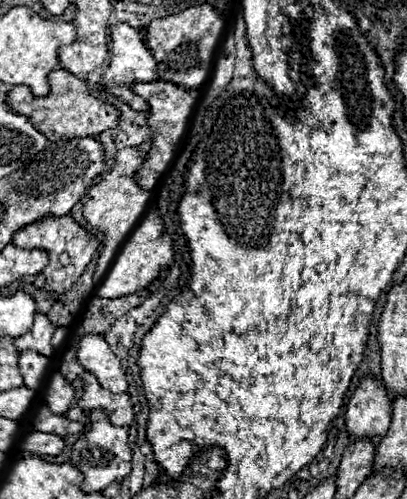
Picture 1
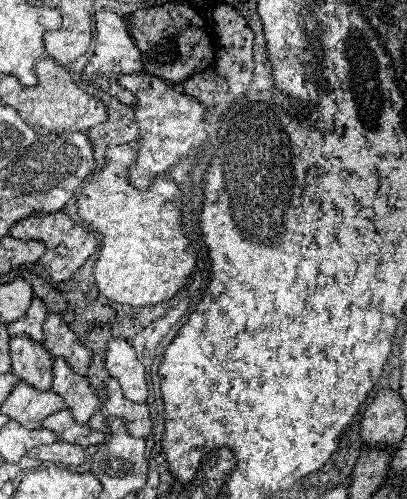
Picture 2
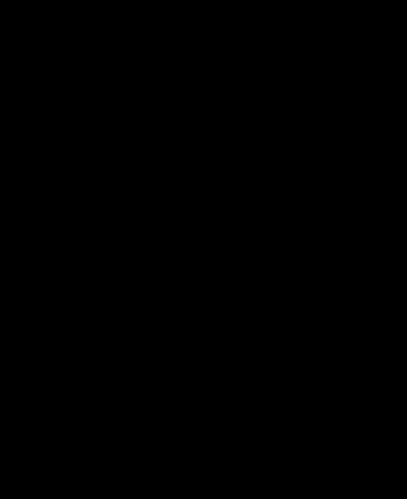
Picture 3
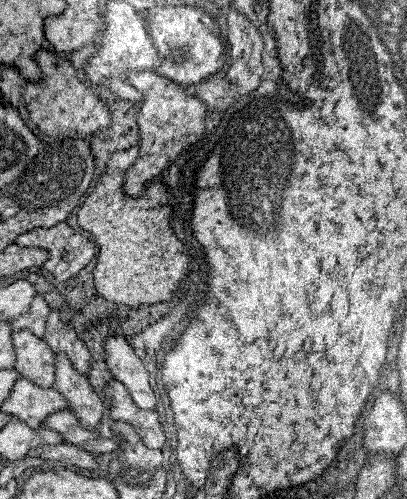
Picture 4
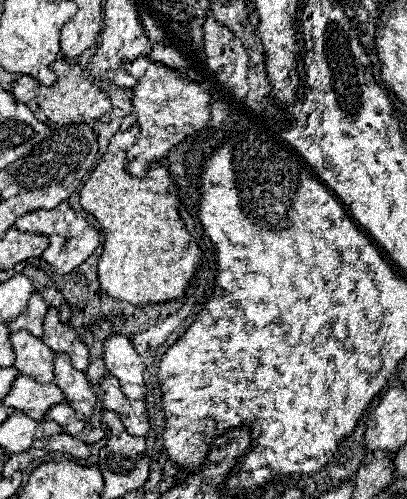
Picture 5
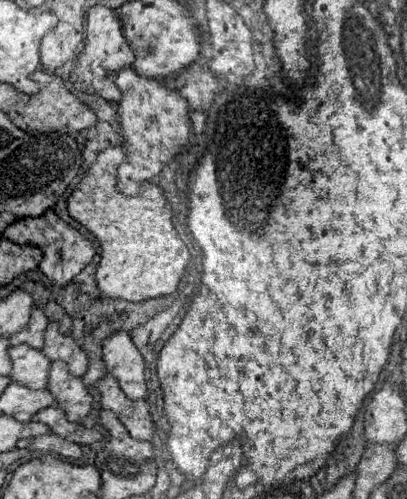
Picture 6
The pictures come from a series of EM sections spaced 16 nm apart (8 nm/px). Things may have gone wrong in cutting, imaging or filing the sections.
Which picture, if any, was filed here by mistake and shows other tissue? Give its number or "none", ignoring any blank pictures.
none

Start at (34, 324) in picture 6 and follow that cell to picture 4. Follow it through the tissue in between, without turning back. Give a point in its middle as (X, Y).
(34, 319)

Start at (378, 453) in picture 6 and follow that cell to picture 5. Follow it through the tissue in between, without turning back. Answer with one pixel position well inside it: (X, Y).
(375, 472)

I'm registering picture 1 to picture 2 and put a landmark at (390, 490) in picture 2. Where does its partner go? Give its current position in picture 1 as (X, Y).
(378, 479)

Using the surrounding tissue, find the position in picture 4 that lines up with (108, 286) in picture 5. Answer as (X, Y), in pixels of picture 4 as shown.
(102, 290)

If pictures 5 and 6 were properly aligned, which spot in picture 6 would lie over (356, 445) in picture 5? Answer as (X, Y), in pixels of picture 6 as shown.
(355, 442)

